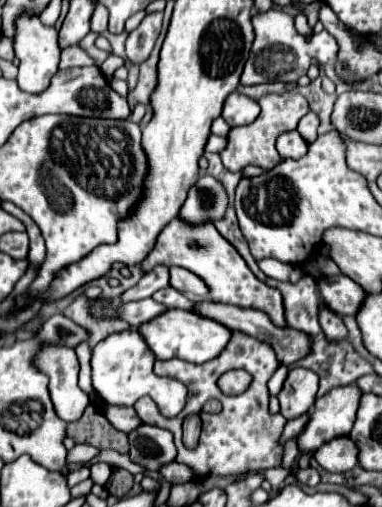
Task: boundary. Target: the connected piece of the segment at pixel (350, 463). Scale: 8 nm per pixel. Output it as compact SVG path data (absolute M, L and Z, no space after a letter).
M337 437L323 443L317 449L315 459L323 469L343 473L357 465L357 445L349 437Z

